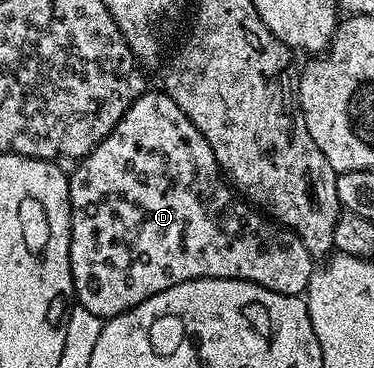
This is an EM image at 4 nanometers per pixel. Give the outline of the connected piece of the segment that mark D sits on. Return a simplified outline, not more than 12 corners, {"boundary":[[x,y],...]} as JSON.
{"boundary":[[165,92],[70,180],[77,305],[176,284],[305,295],[298,236],[234,199]]}

